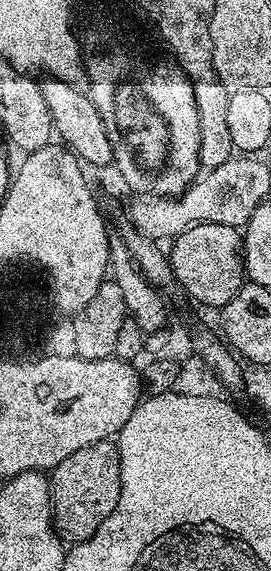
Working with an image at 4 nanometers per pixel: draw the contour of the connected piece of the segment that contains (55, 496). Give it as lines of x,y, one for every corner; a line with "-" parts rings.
103,439
86,449
70,453
50,472
50,501
52,502
52,526
65,544
75,545
94,537
114,511
122,489
122,473
119,465
119,449
115,442

